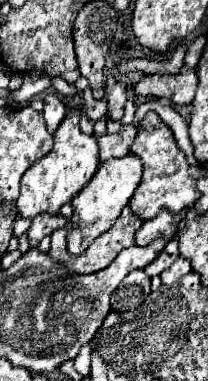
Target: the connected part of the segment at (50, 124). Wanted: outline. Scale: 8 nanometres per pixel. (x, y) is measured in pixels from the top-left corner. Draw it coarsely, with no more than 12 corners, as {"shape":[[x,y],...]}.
{"shape":[[54,93],[44,97],[44,119],[54,133],[64,117],[66,105]]}

